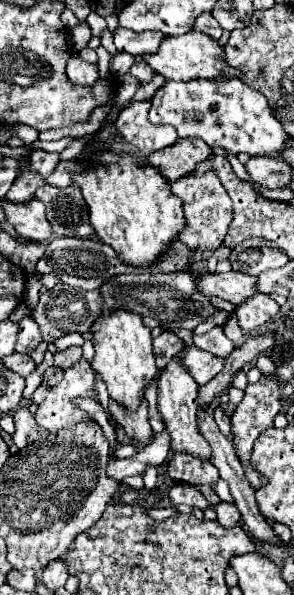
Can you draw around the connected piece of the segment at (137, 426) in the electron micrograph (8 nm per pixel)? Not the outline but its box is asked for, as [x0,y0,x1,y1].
[109,399,153,445]

